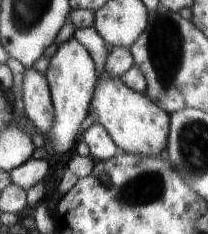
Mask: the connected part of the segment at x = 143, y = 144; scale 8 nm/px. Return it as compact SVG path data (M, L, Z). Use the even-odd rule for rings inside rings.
M104 69L95 86L95 99L91 106L91 114L83 122L83 132L91 128L93 122L99 122L109 132L111 139L118 144L120 151L126 154L141 156L161 156L167 149L167 138L170 128L170 115L163 111L151 98L143 92L135 92L133 88L121 80L121 76L111 76Z

